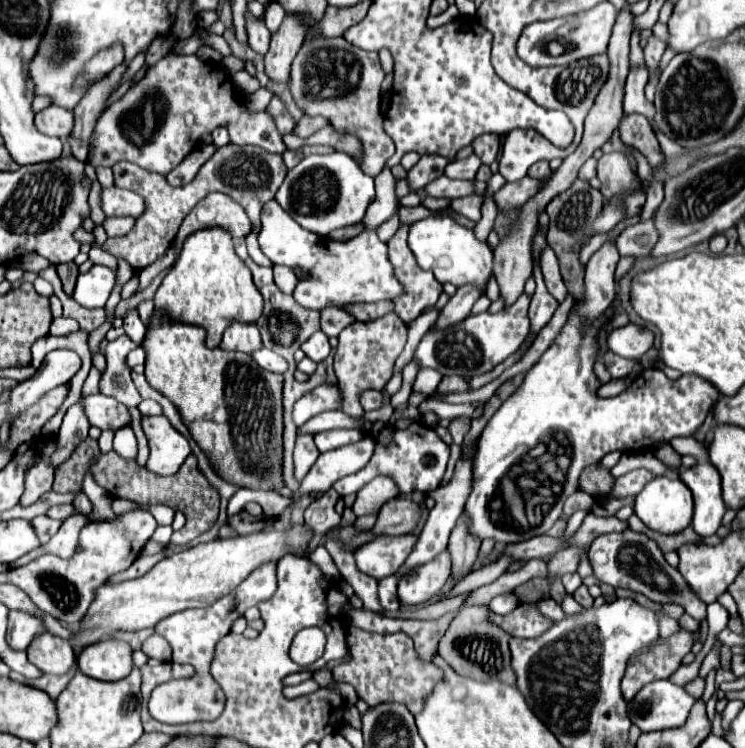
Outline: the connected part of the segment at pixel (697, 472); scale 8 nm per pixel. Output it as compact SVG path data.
M712 463L694 465L680 473L680 479L694 495L692 527L700 537L710 537L722 525L726 503L722 501L720 475Z

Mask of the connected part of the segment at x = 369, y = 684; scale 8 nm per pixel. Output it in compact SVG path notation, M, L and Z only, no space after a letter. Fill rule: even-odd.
M350 627L346 641L352 651L352 661L334 667L334 679L350 683L356 689L358 697L364 699L368 705L378 705L378 701L400 701L408 705L408 709L416 715L422 709L424 697L442 677L442 671L436 665L424 663L416 657L412 639L406 633L382 635L382 633L370 633L358 627ZM388 663L396 663L396 665L388 665Z

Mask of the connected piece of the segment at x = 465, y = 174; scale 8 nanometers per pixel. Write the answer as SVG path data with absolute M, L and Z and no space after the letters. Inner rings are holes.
M470 155L468 159L448 163L444 175L450 177L450 179L474 179L474 177L476 177L476 171L478 171L480 165L482 165L480 159L478 159L476 155Z

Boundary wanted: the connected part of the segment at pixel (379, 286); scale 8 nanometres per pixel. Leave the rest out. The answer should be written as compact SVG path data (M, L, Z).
M384 167L376 177L376 199L367 208L362 220L364 230L358 237L348 241L334 241L330 237L306 231L278 205L278 201L272 199L262 209L262 229L258 233L258 243L262 253L274 265L286 265L306 273L306 277L300 279L294 289L294 299L306 309L346 307L354 303L378 303L384 299L396 299L404 295L404 285L394 275L386 243L382 243L376 235L380 223L390 219L396 209L396 179L390 169Z

